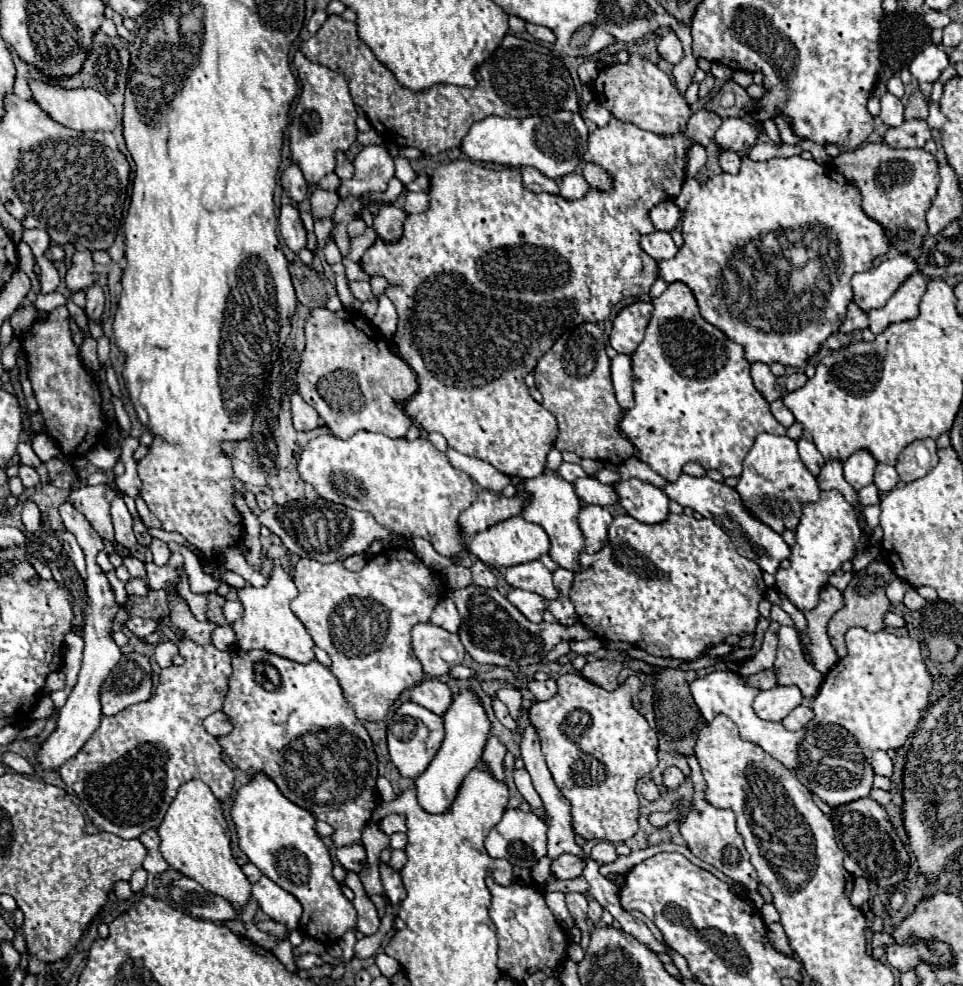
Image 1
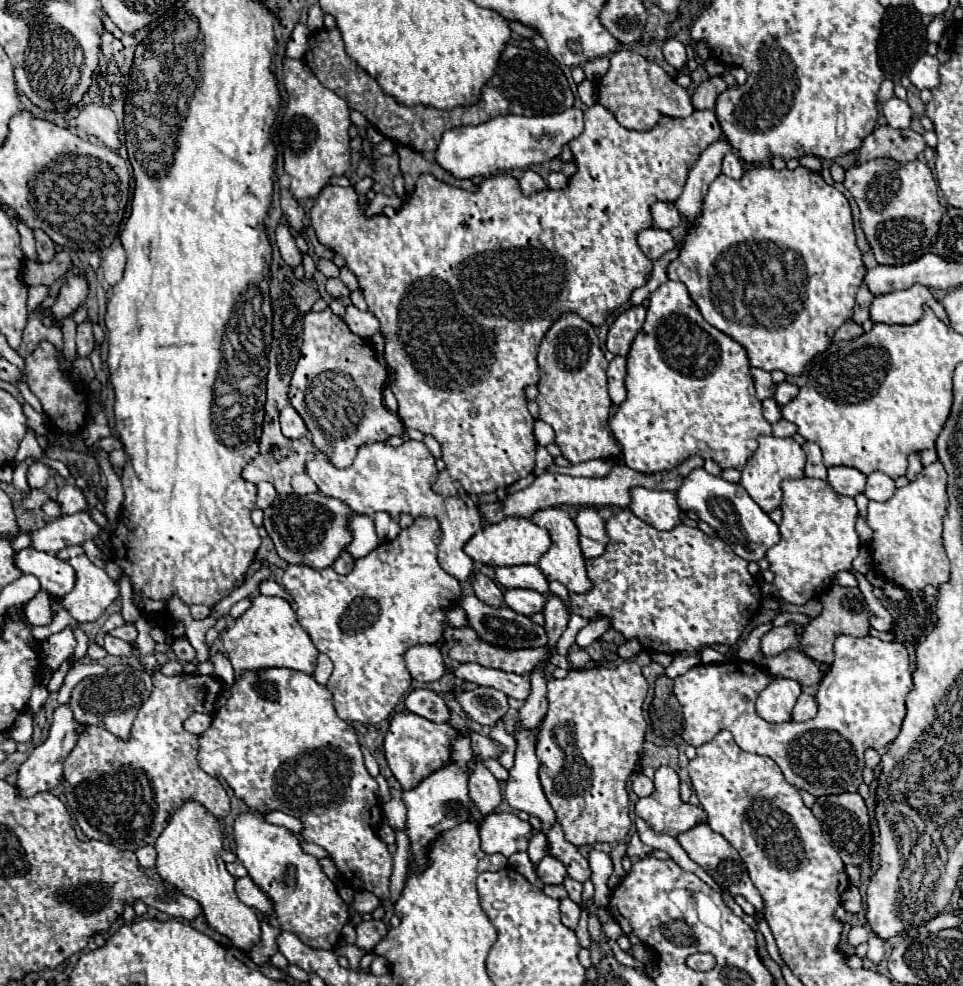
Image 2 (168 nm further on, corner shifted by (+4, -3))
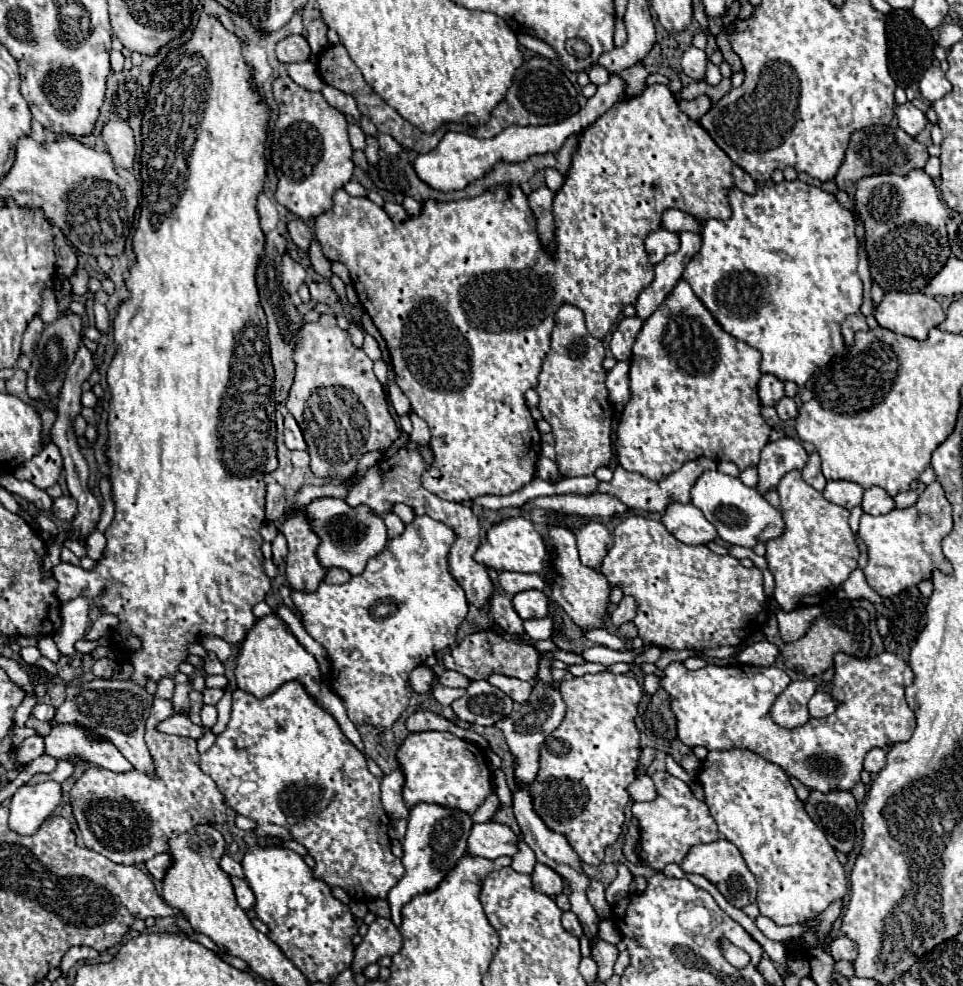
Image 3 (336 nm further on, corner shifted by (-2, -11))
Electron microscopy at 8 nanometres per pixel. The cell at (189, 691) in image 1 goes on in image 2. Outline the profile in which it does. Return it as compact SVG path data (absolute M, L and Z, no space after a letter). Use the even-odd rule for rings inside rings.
M157 671L153 675L153 693L141 705L131 729L131 739L127 743L123 743L121 739L115 739L103 727L85 727L85 733L79 737L75 749L67 755L63 763L65 765L63 787L65 787L67 805L85 837L103 841L121 851L127 851L127 849L137 851L139 847L155 843L155 839L165 829L169 817L185 801L201 803L217 819L223 819L229 813L229 797L221 787L221 783L215 777L203 773L201 767L197 765L197 751L199 751L197 737L183 729L183 721L189 715L215 713L215 701L221 691L223 691L223 685L215 677L185 675L185 673L167 677Z

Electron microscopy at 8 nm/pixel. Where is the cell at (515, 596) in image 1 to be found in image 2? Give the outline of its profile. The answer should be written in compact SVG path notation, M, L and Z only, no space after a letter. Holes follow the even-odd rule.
M507 589L505 591L505 605L511 607L515 613L521 613L527 617L543 611L545 601L547 601L545 595L533 589Z

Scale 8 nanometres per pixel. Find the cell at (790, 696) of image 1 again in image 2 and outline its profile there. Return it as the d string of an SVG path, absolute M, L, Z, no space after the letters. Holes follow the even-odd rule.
M775 679L757 699L757 713L769 723L791 721L791 711L801 695L801 685L795 679Z

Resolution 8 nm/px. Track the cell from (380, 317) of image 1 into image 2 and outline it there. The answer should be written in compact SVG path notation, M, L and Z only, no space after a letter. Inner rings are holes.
M353 305L347 307L347 313L345 313L343 319L345 319L347 327L349 327L355 335L359 335L359 337L363 337L363 339L371 339L373 333L379 331L379 321L375 319L375 315L371 315L369 311L363 313L363 311L355 309Z

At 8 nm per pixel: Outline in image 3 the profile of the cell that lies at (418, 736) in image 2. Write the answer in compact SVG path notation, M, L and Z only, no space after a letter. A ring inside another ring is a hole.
M409 733L397 749L397 763L405 777L403 799L409 809L415 803L437 803L473 813L491 791L491 771L483 751L451 733Z

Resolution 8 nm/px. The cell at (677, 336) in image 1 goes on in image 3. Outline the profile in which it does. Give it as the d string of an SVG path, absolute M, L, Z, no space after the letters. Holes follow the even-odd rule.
M679 281L661 307L645 321L631 357L631 399L623 409L617 427L615 451L617 461L627 471L637 471L651 481L661 481L687 461L709 457L713 461L731 461L739 471L759 463L763 445L769 443L771 427L761 417L761 403L757 403L757 383L761 353L743 341L737 341L721 329L711 317L687 281Z

